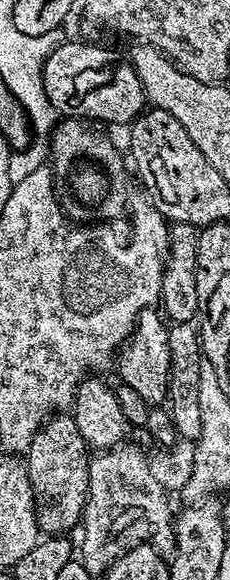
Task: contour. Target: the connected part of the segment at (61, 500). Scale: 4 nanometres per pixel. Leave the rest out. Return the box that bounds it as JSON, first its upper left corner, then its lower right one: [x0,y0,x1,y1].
[25,412,91,536]

